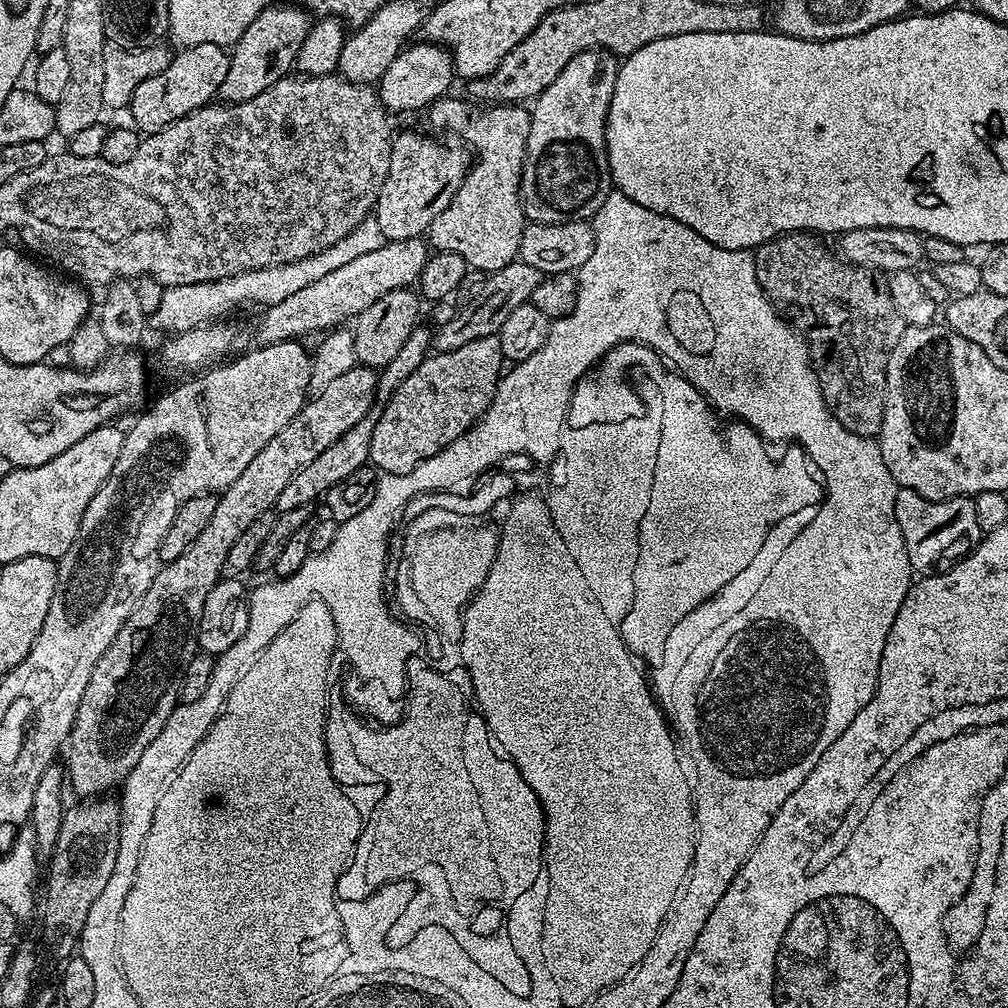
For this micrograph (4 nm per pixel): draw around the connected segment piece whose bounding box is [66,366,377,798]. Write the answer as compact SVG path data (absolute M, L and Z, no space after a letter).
M357 366L346 370L339 378L334 378L326 386L326 390L315 393L262 450L250 461L250 466L234 478L230 487L219 493L214 514L210 514L210 523L206 530L194 538L194 542L174 562L163 565L157 571L154 582L150 582L150 590L142 594L142 598L134 606L130 618L118 630L114 642L98 658L98 666L94 666L94 674L90 674L90 682L86 682L86 694L82 694L82 702L78 702L78 714L74 718L72 732L68 736L66 756L68 752L68 764L66 763L66 780L77 792L80 798L100 798L113 788L119 789L125 778L138 766L138 758L158 738L162 726L166 726L166 718L176 709L180 698L180 680L184 677L184 667L190 662L190 658L198 651L196 643L196 627L202 618L202 606L206 606L206 594L214 590L214 586L222 578L222 562L226 562L226 553L230 546L238 539L238 534L258 518L258 514L270 512L275 509L278 502L278 494L290 483L290 478L302 470L302 466L310 466L326 446L330 446L350 426L362 422L362 418L370 410L370 406L376 401L376 378L377 373L371 368Z

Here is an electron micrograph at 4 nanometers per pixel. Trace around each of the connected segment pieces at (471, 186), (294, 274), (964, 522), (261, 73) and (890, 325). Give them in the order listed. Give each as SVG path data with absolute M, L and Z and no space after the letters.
M476 116L472 125L468 128L468 136L476 147L474 152L474 163L469 167L464 176L462 186L458 194L434 218L426 233L426 240L435 251L459 254L469 269L476 268L483 274L491 274L502 270L512 260L517 259L520 254L520 243L522 234L526 227L524 204L520 201L520 179L524 173L524 159L528 153L528 120L520 116Z
M365 218L358 226L354 226L354 230L350 230L350 234L346 234L344 238L334 242L326 250L316 252L298 262L246 270L242 274L234 274L230 278L218 278L210 282L190 282L182 286L167 286L162 294L162 302L158 302L158 310L150 313L151 323L153 320L164 331L164 334L175 334L219 321L223 317L220 315L227 308L232 308L243 300L260 304L259 306L277 304L282 302L282 298L290 298L290 294L295 294L298 290L312 285L313 282L318 282L318 278L323 278L325 274L338 270L338 266L346 266L346 262L351 262L353 258L370 254L370 250L378 250L385 242L382 229L378 227L376 219Z
M900 488L894 502L894 518L902 530L912 571L920 576L945 572L956 561L969 556L982 539L978 518L974 514L974 502L966 496L927 500L914 490Z
M286 5L269 6L261 10L256 18L245 28L236 41L228 57L226 78L222 78L218 96L229 104L241 104L274 86L283 76L293 71L298 50L306 42L310 27L310 16L303 7L287 8Z
M786 232L761 244L754 252L758 286L762 286L776 311L787 317L792 327L804 337L824 401L834 418L838 418L838 422L854 434L876 438L880 435L884 417L888 359L894 346L898 346L898 338L902 338L906 325L894 308L888 281L881 273L856 264L846 264L833 253L832 257L820 240L823 239L811 232Z

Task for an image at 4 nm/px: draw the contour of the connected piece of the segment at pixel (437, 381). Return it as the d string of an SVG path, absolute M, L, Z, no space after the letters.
M499 335L478 338L474 342L466 342L466 346L458 346L458 350L429 354L422 362L422 366L418 366L418 370L414 370L414 374L410 374L410 378L406 378L406 382L402 382L402 386L398 386L398 390L394 390L392 396L384 403L382 418L378 418L378 426L374 426L374 434L370 438L369 461L371 461L381 473L410 474L410 470L414 470L414 466L418 466L418 462L426 462L426 458L434 458L434 454L438 454L438 450L446 450L446 446L450 446L450 442L454 442L459 436L470 431L472 425L484 415L484 412L490 406L490 402L496 393L496 385L500 382L499 367L503 357L504 355L500 349Z

